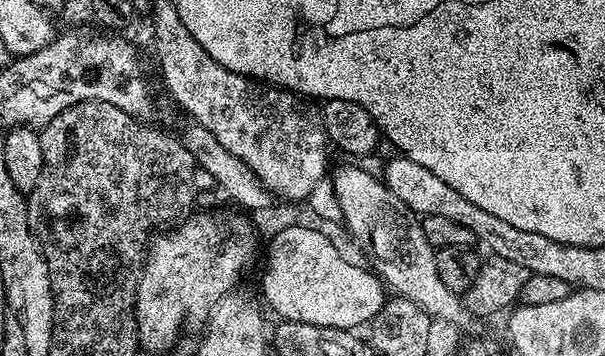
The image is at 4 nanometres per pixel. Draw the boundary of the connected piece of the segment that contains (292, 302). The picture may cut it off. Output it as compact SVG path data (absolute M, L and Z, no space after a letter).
M291 225L279 230L269 243L262 298L280 320L351 331L370 324L387 300L381 279L366 269L347 261L323 232Z

